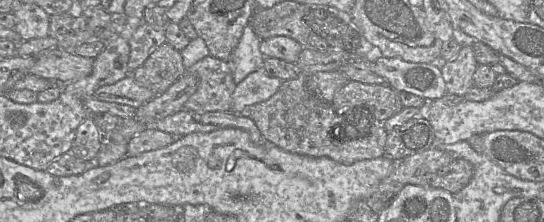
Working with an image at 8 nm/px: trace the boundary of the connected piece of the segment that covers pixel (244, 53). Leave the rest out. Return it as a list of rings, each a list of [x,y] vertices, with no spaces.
[[[250,23],[247,24],[237,46],[226,60],[236,84],[262,68],[265,56],[260,51],[260,42]]]

